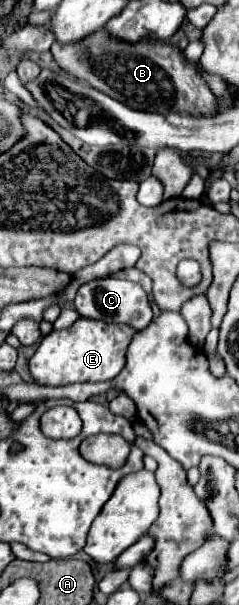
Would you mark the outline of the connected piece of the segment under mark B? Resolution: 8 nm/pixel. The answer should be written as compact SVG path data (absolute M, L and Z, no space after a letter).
M95 32L93 36L87 36L85 40L81 40L81 44L53 44L51 46L51 54L55 58L55 62L69 72L71 76L85 80L85 84L89 84L91 88L97 88L99 92L105 92L107 96L123 102L125 106L133 108L133 110L145 110L145 112L176 112L181 114L190 114L194 117L211 116L220 112L217 105L217 98L209 88L205 88L205 84L201 84L201 78L197 76L197 72L193 72L193 68L185 66L185 60L181 60L181 50L177 50L171 44L121 44L119 40L105 40L105 32Z

